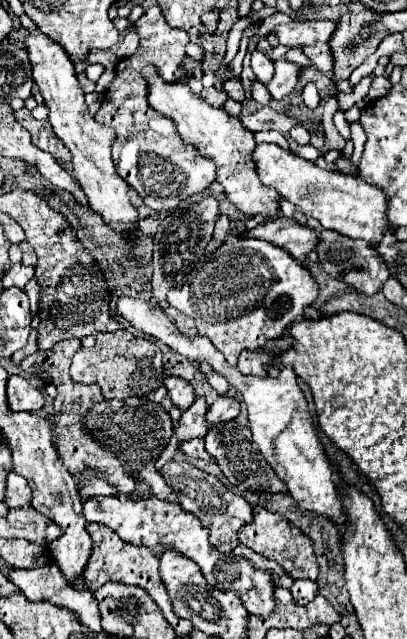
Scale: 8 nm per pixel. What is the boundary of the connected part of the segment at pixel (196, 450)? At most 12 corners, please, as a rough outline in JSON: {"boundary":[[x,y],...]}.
{"boundary":[[201,437],[183,441],[179,445],[189,457],[211,459]]}

